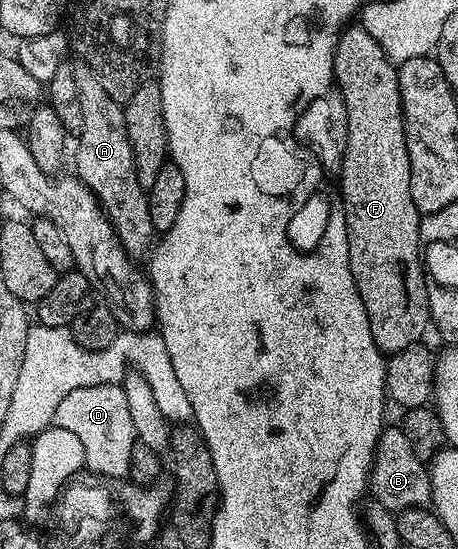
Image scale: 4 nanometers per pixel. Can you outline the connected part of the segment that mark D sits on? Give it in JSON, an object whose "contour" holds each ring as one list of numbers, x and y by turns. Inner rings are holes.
{"contour":[[121,383,77,388,72,390,72,394,64,394,64,398,60,398,60,406,56,406,52,424,80,438,80,446,87,450,89,462,94,468,102,472,109,470,115,477,129,477,136,437,132,410,128,410,126,390]]}

